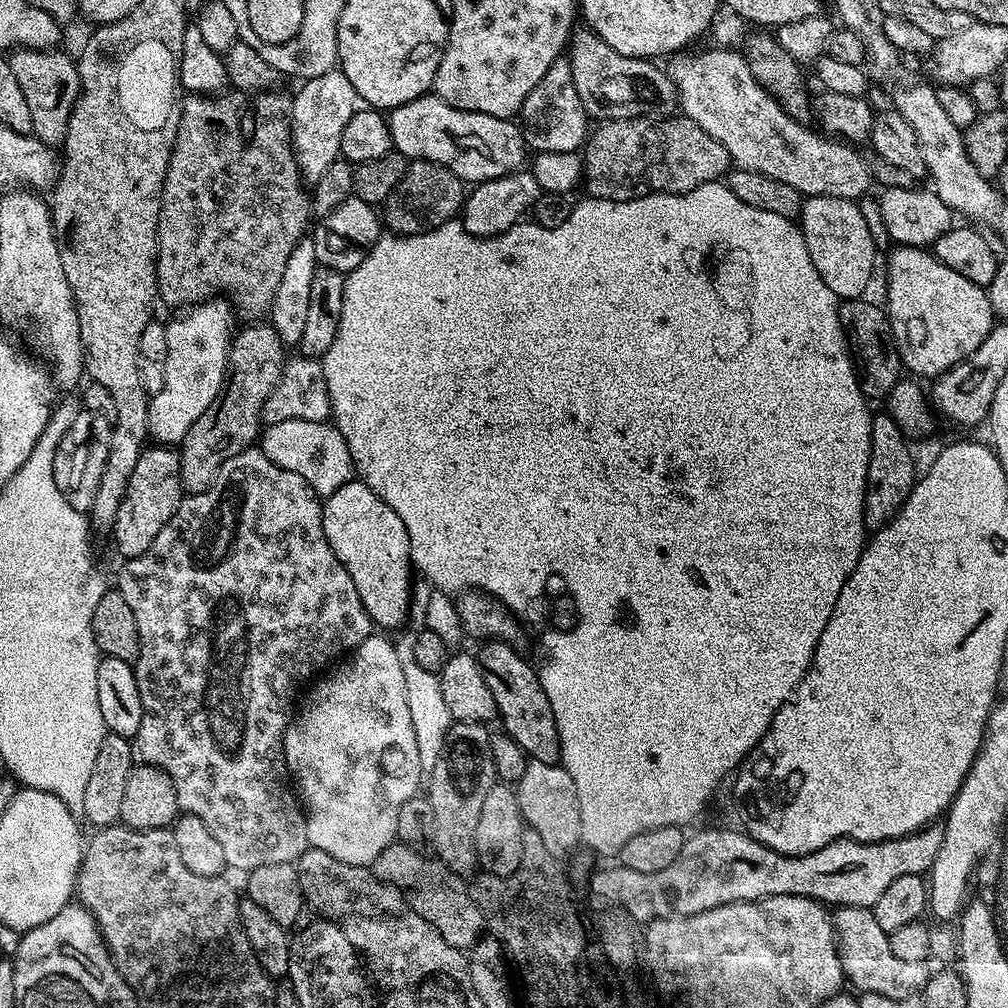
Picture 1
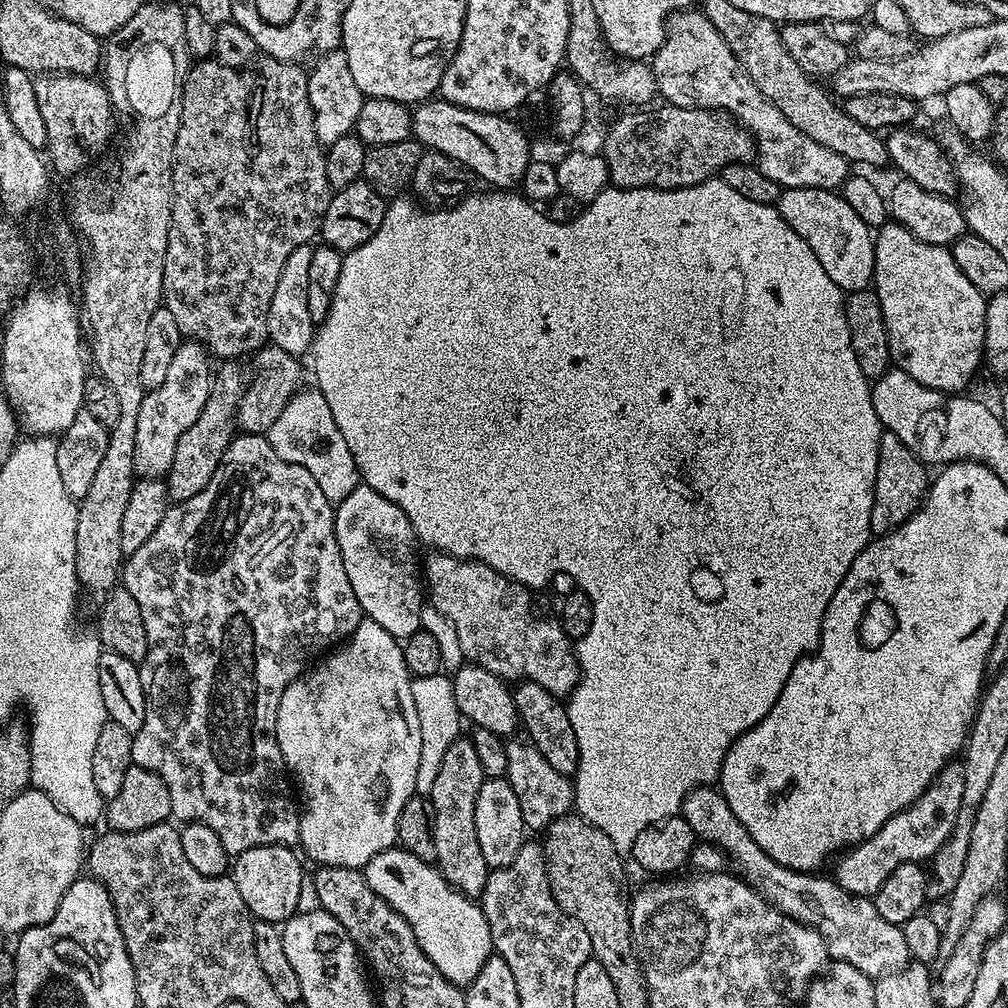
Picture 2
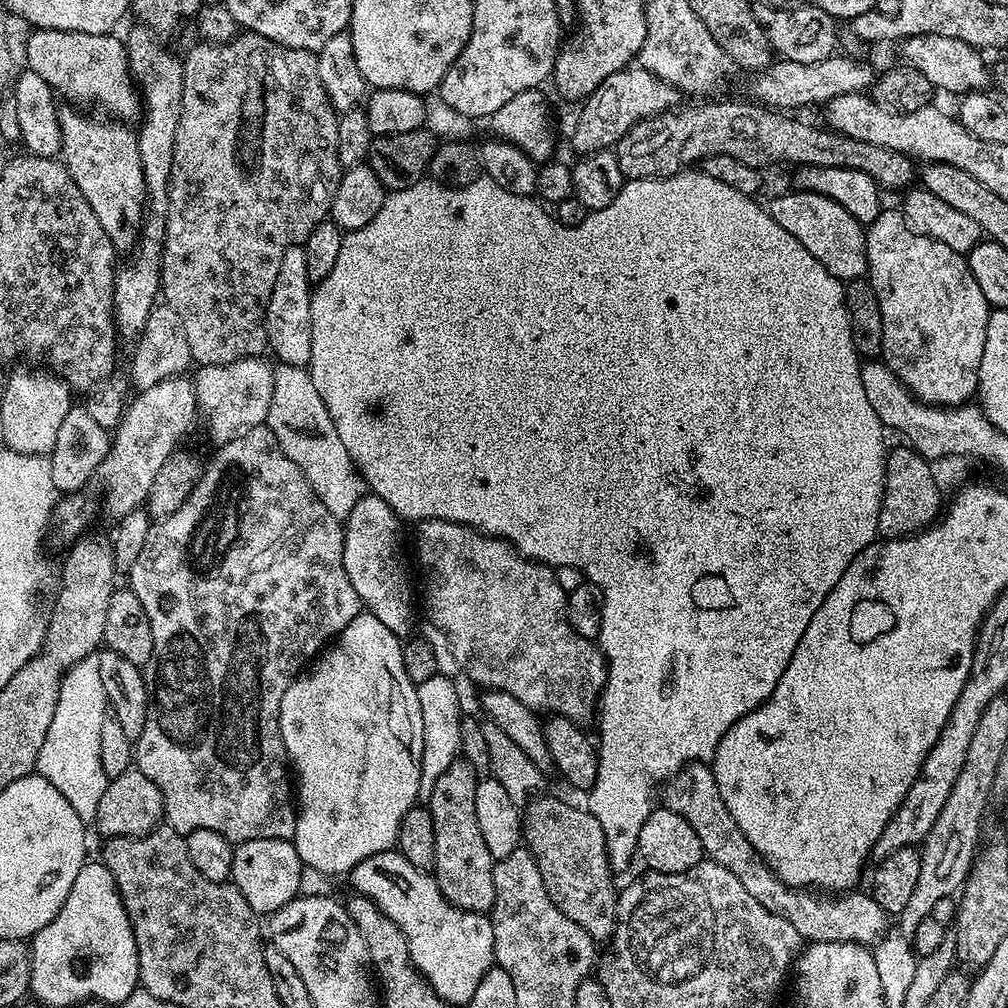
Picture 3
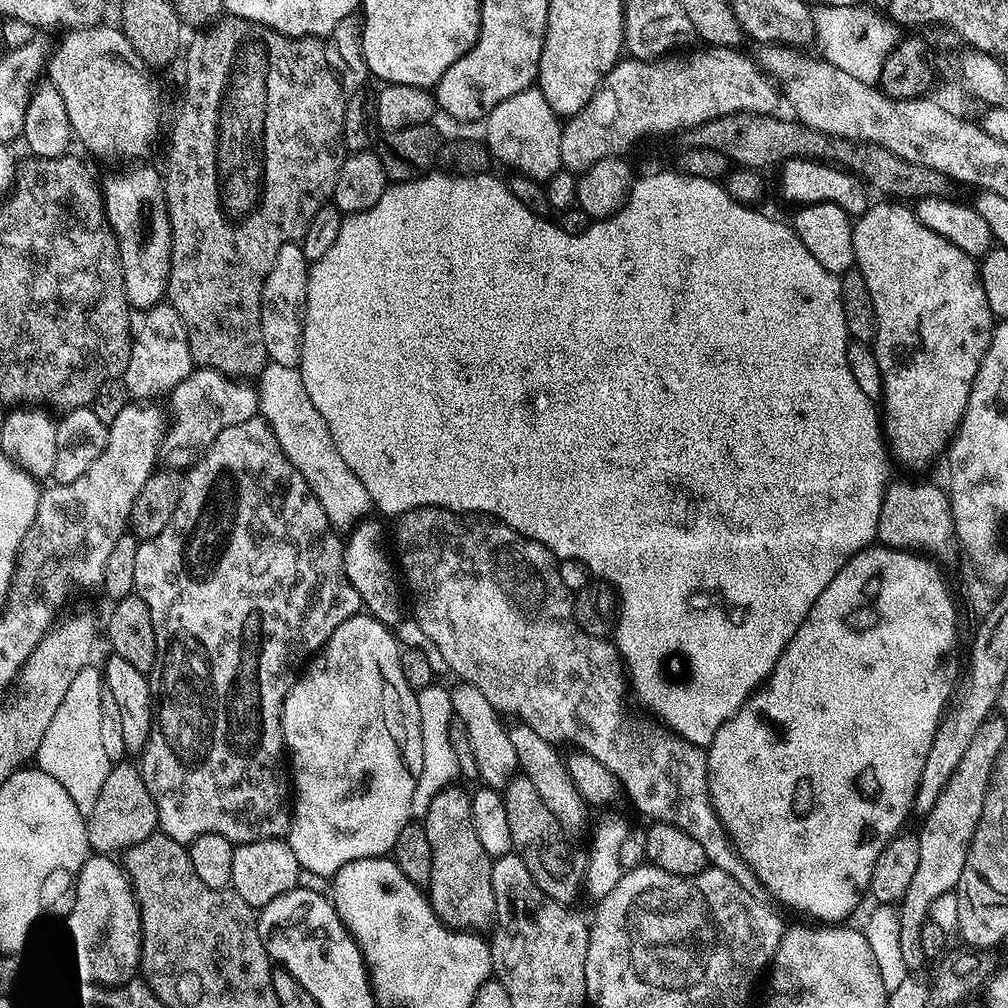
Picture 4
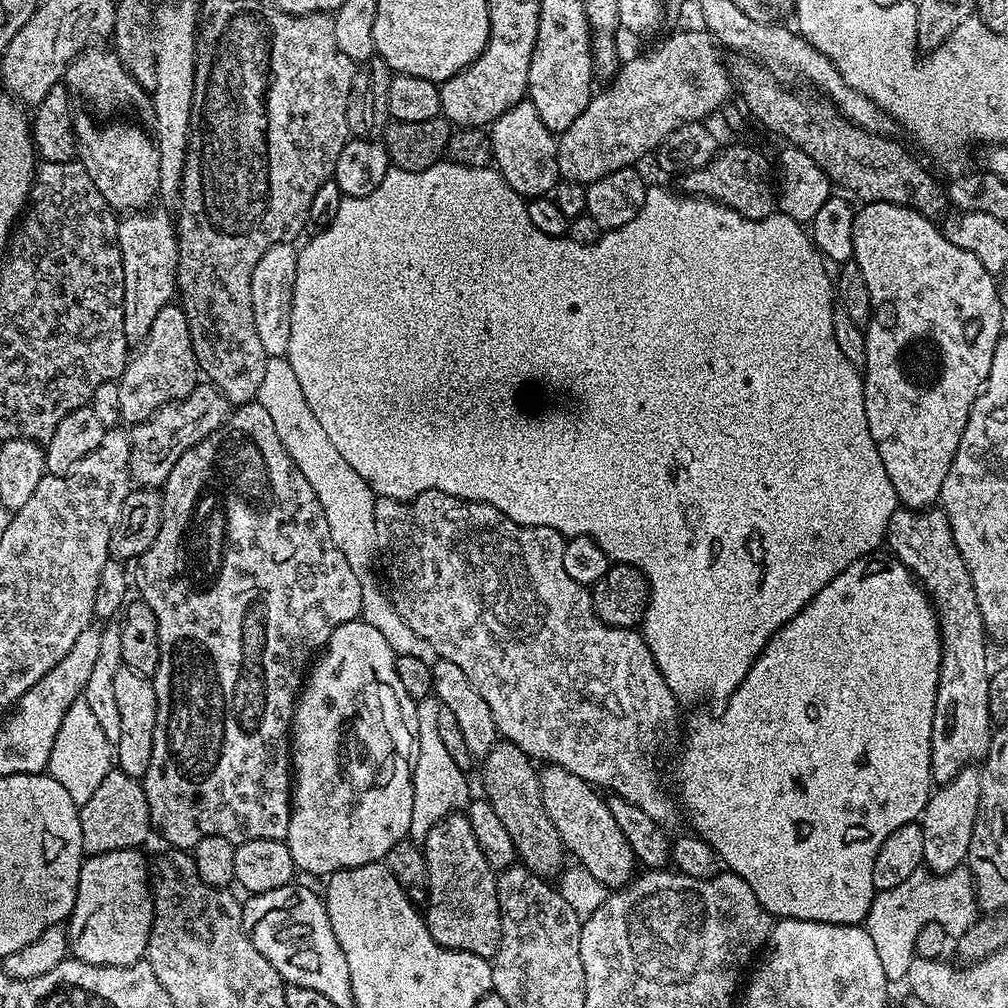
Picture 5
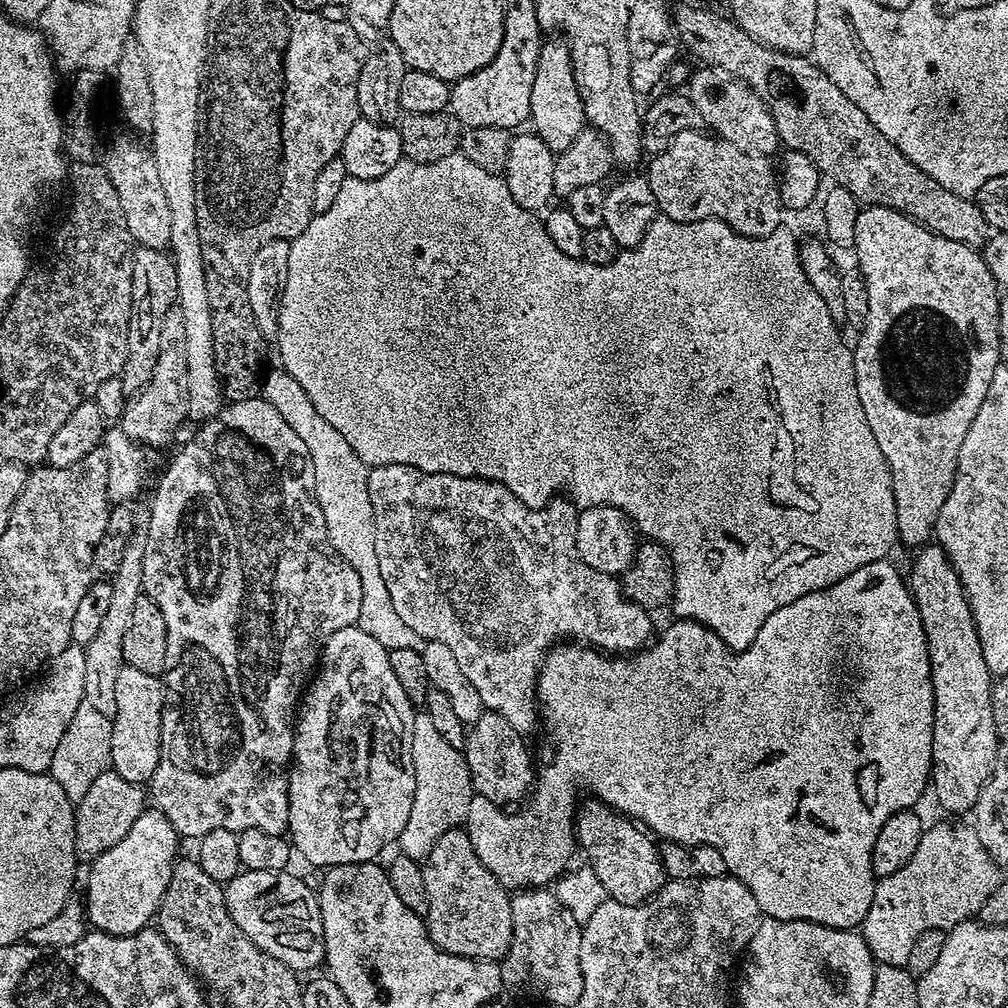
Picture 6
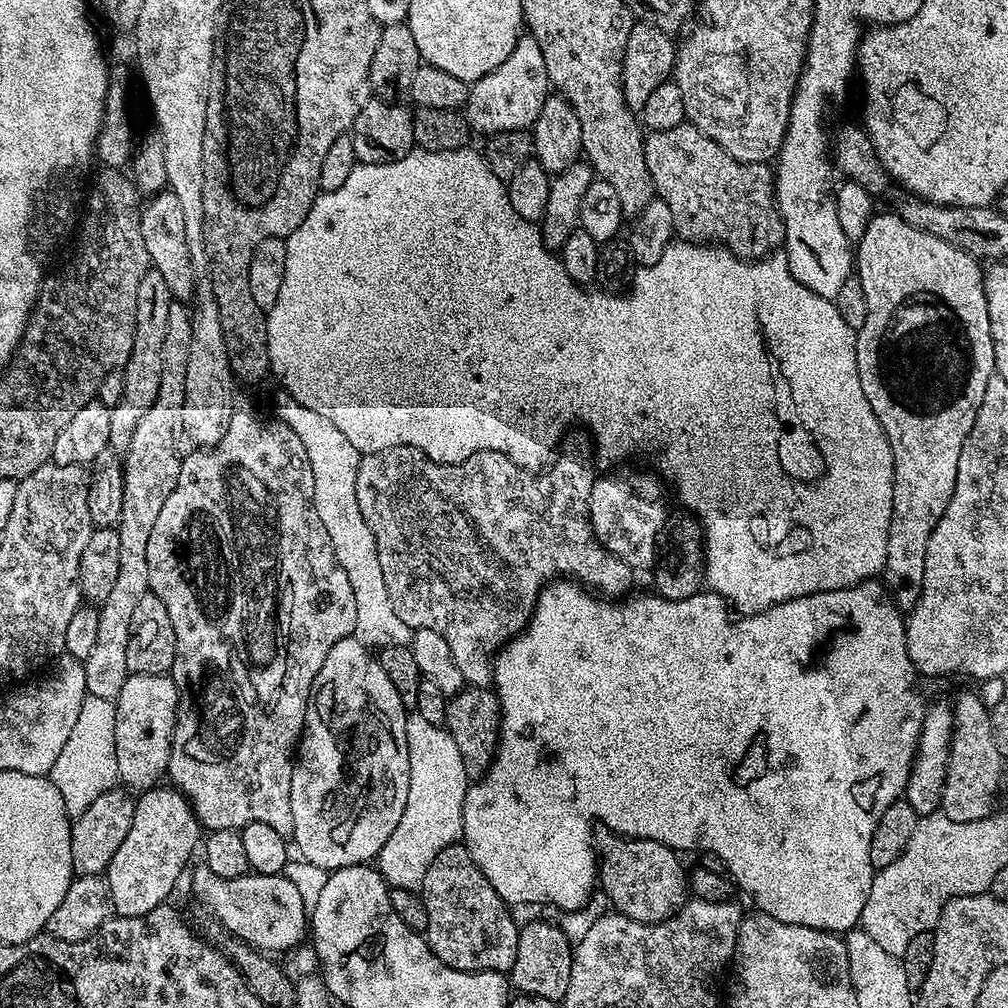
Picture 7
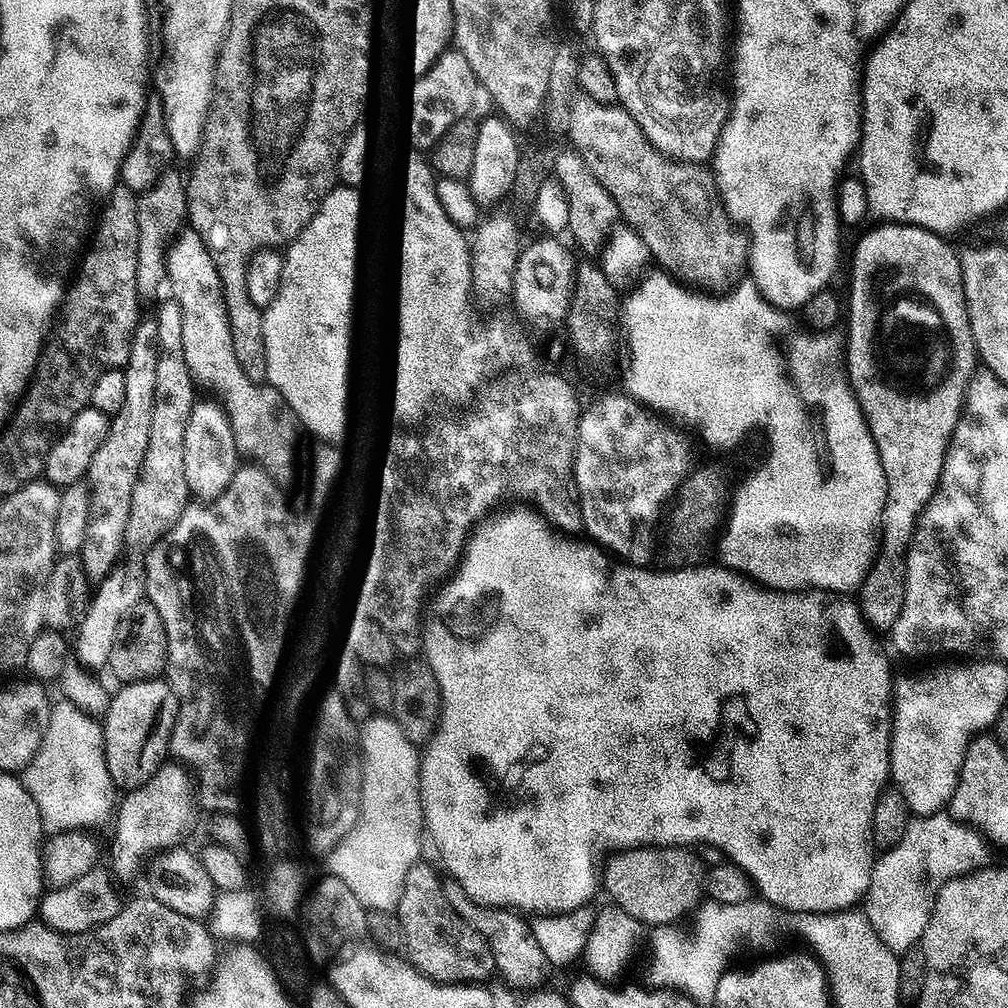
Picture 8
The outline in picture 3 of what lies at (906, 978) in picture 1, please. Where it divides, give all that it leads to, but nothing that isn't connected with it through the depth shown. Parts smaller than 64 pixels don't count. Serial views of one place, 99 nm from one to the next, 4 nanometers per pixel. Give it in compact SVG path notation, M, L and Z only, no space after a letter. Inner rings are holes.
M707 763L687 765L667 788L666 807L682 814L682 818L686 818L686 822L694 826L694 834L702 838L705 857L718 866L726 866L726 870L730 870L730 874L734 874L734 878L738 878L738 882L742 882L746 891L764 909L770 910L770 914L778 914L778 918L790 922L790 926L798 930L801 941L872 946L885 935L883 932L888 928L889 917L867 891L849 890L839 898L833 898L828 894L816 895L811 891L789 888L787 884L783 884L772 873L767 860L757 854L754 846L750 846L746 834L738 830L738 822L734 822L730 810L726 810L726 802L722 802L722 794L718 794L718 782Z

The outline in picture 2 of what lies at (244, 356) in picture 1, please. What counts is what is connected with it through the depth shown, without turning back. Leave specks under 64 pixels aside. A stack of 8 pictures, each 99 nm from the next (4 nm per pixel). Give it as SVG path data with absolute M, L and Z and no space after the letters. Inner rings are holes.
M224 362L219 365L221 368L217 372L215 369L212 391L206 398L206 406L202 406L202 414L198 414L198 418L194 418L194 426L190 426L190 430L178 438L178 446L174 446L174 462L170 462L170 470L166 474L169 501L194 498L198 490L206 490L206 482L210 482L222 454L233 440L234 409L242 395L238 365L236 362Z

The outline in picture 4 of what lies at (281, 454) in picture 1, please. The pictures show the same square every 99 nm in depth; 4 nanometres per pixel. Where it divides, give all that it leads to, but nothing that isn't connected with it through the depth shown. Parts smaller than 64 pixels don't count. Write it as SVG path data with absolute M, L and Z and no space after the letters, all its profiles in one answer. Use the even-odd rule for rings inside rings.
M265 364L258 377L258 412L274 430L274 438L278 438L278 446L282 446L294 470L306 478L312 493L322 502L333 529L351 530L373 511L366 486L354 478L354 470L346 466L334 438L330 438L330 430L322 422L322 414L314 410L314 402L310 402L310 394L302 386L299 367Z

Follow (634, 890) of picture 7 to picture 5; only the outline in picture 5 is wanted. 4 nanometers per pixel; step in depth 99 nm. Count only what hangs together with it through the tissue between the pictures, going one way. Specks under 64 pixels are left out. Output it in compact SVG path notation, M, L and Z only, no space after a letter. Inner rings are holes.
M545 763L539 773L542 806L546 806L546 814L554 822L565 849L576 855L575 863L609 890L624 887L633 879L638 861L630 850L630 842L626 842L626 834L618 830L607 799L593 785L578 778L578 774L570 774L570 770L557 764Z

